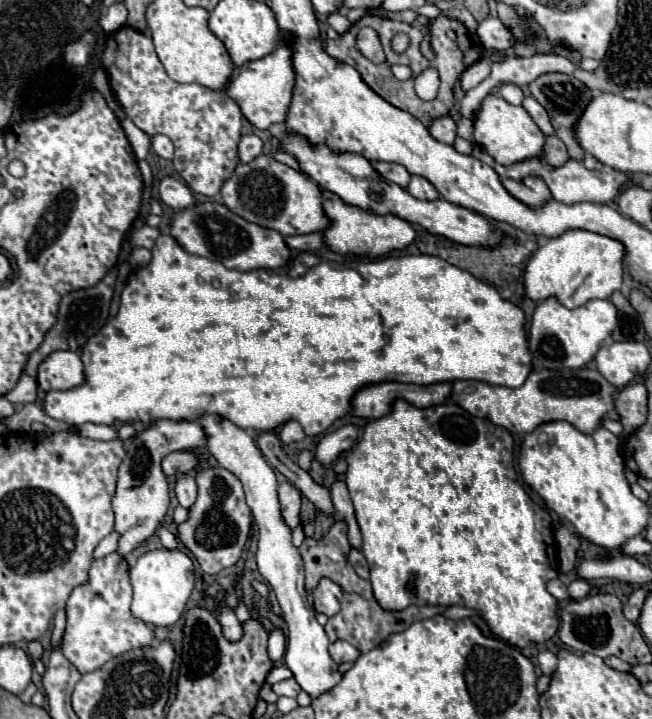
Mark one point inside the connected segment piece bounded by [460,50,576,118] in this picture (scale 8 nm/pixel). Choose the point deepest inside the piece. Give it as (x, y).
(513, 69)

